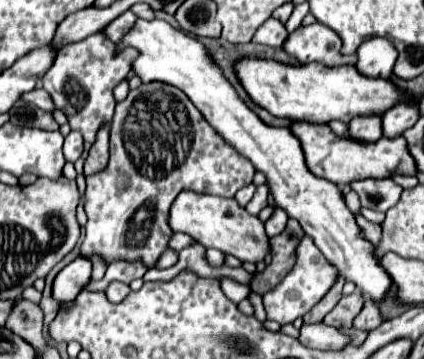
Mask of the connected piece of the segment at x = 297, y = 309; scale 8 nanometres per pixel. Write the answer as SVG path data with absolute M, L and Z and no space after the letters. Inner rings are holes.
M305 236L297 246L297 262L295 262L293 270L283 278L283 282L277 288L273 288L271 292L267 292L263 296L267 318L275 320L279 324L287 324L299 316L305 316L333 286L335 278L337 278L337 270L325 260L325 256L321 254L321 250L317 250L313 240L309 236Z

